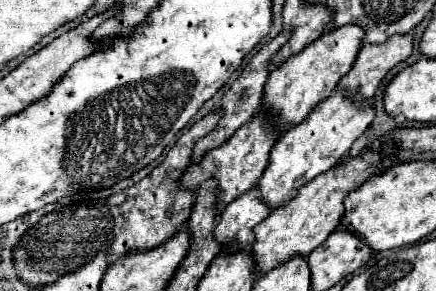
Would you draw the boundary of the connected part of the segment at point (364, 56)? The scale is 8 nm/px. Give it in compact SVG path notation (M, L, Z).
M411 33L393 35L389 41L385 41L385 45L363 45L351 71L341 77L337 89L361 99L371 99L387 71L393 69L397 63L405 61L411 51Z

